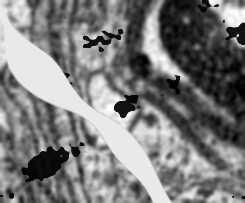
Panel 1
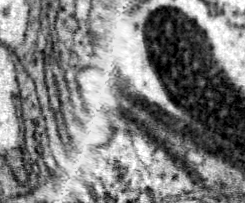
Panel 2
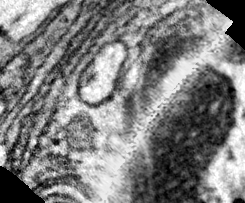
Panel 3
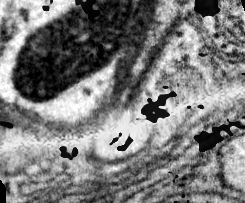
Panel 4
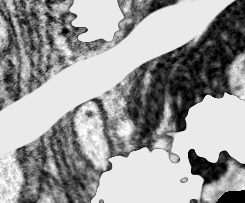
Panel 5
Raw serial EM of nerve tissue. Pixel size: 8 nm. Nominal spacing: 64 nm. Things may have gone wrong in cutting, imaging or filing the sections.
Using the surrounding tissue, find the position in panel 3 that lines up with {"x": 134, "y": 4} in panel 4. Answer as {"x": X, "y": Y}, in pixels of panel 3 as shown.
{"x": 150, "y": 198}

